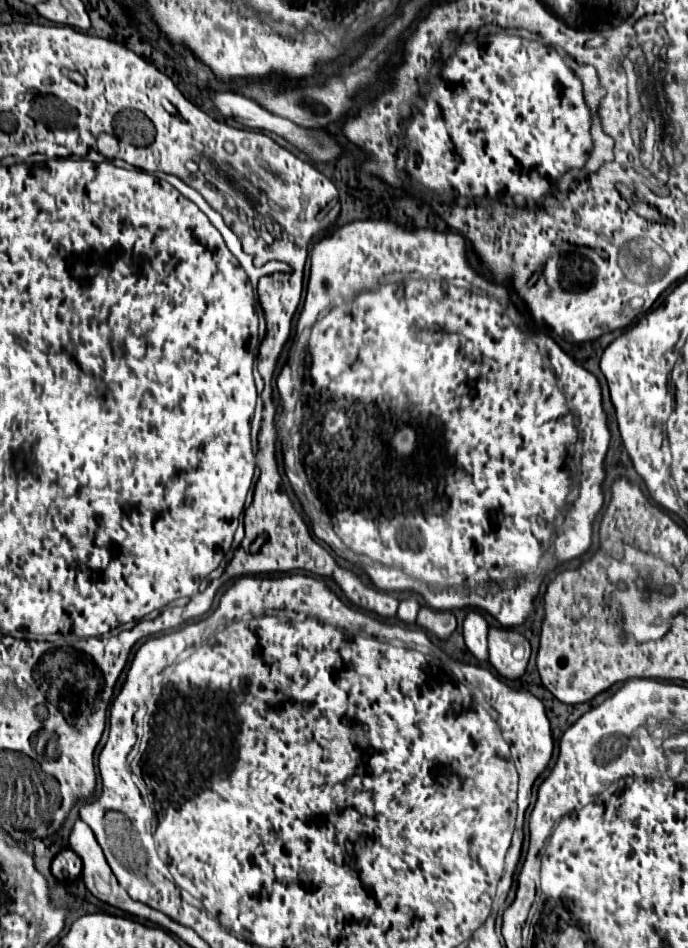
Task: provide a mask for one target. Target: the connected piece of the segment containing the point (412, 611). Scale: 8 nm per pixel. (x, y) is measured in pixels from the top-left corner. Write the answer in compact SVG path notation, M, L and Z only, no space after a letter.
M404 598L400 602L400 608L398 608L398 618L404 624L414 624L416 616L418 616L418 610L420 610L420 604L418 604L416 598Z

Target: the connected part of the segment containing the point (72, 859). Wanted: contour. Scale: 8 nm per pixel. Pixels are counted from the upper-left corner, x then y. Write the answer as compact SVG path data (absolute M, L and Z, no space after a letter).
M62 850L52 862L52 874L58 882L72 882L82 872L82 860L72 850Z

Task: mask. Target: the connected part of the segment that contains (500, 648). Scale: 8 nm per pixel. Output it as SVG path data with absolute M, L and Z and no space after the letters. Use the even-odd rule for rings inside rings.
M490 628L490 664L498 670L500 676L508 680L520 680L526 672L528 658L530 658L530 646L524 636L512 630L502 630L502 628ZM514 644L524 644L526 656L522 660L516 660L512 656Z

